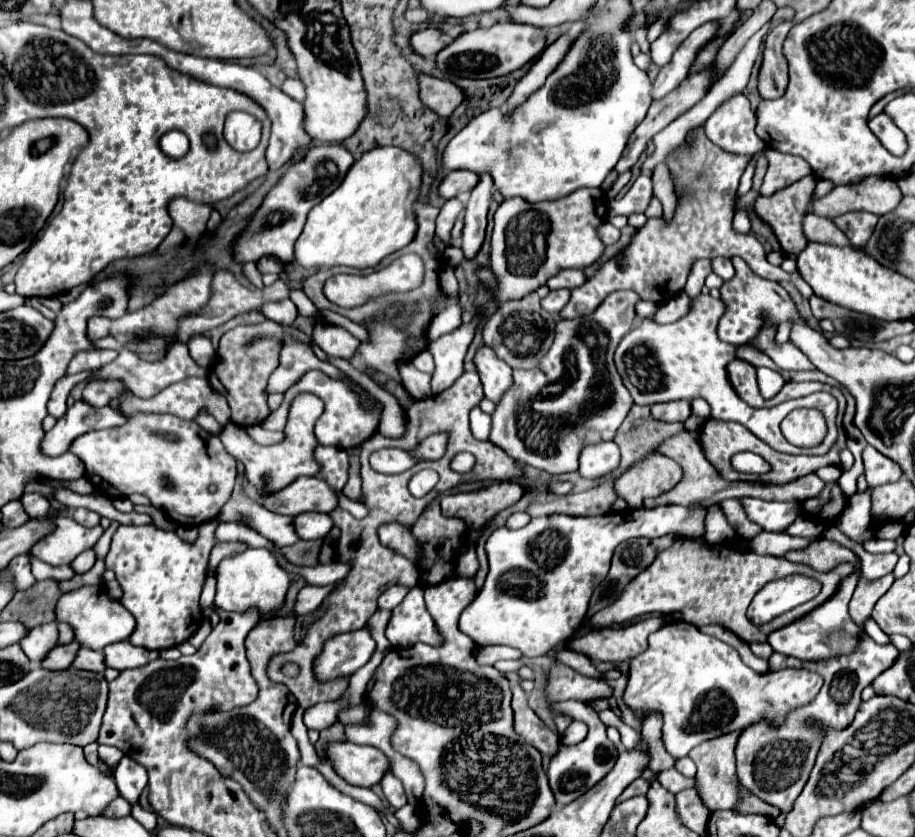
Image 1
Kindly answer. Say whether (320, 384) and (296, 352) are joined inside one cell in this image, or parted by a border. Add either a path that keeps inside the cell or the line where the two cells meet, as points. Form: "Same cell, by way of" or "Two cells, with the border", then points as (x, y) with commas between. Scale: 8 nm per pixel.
Two cells, with the border (284, 394), (292, 387), (292, 384), (297, 383), (310, 370), (321, 370), (336, 380), (347, 379)

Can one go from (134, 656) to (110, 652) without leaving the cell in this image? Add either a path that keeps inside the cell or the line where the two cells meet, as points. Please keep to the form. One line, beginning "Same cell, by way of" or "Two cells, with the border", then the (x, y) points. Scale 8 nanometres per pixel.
Same cell, by way of (112, 657)

